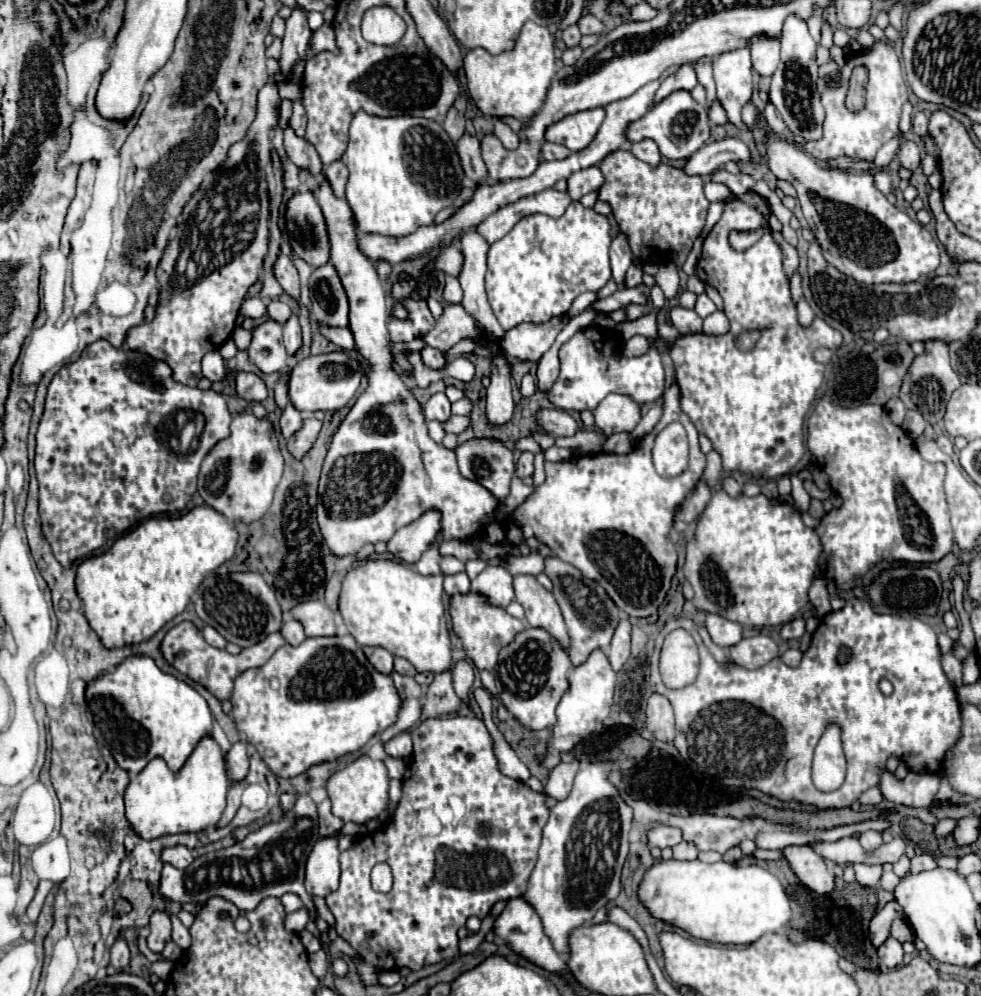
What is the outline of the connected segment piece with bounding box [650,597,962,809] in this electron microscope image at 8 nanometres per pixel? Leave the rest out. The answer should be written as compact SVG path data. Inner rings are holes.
M848 599L844 609L828 613L818 629L814 631L814 641L804 653L802 663L796 669L790 669L782 659L772 659L770 663L758 669L746 669L732 659L718 663L710 649L702 643L696 623L688 617L672 619L664 625L662 633L656 639L656 651L652 655L652 689L664 697L674 707L676 715L676 737L674 747L680 751L686 765L692 769L692 775L702 781L716 781L728 787L754 787L762 793L774 795L778 799L802 801L806 805L816 805L818 809L840 809L850 807L852 801L860 797L868 787L878 785L878 775L882 773L886 759L896 755L912 771L934 773L940 769L944 753L960 737L960 703L956 691L940 667L940 649L936 643L934 629L916 619L904 619L896 615L876 615L870 605L860 599ZM672 629L686 629L696 641L700 651L700 671L692 685L682 689L668 689L658 671L658 653L664 637ZM846 645L852 649L852 659L846 665L836 663L838 649ZM882 679L892 681L894 693L882 695L878 683ZM828 723L838 723L842 729L842 743L848 761L846 781L840 789L832 793L822 793L812 785L810 765L814 747Z

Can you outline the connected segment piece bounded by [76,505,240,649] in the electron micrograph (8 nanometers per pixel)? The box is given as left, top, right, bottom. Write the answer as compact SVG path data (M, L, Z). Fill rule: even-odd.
M196 505L180 517L150 517L124 533L110 555L86 559L76 573L84 615L104 645L124 647L148 641L160 627L180 615L198 585L236 555L238 529L210 505Z

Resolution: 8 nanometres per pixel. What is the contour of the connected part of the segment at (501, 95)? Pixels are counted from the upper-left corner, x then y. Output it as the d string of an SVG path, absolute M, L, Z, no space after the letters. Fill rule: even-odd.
M526 21L512 49L500 55L490 55L486 49L480 47L470 49L464 57L464 71L470 97L484 115L510 115L520 121L526 121L542 109L548 85L556 75L554 39L548 27L538 25L534 21Z

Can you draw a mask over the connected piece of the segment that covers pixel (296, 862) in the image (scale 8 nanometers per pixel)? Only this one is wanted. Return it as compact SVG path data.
M298 795L292 811L288 811L280 821L268 823L262 829L246 835L244 841L238 841L226 849L204 853L186 869L176 869L166 863L160 879L160 893L178 903L200 905L204 905L210 897L222 897L232 901L240 911L254 911L268 897L296 893L302 897L310 913L316 915L310 895L304 889L306 859L314 843L320 839L316 829L318 815L314 801L308 795Z

